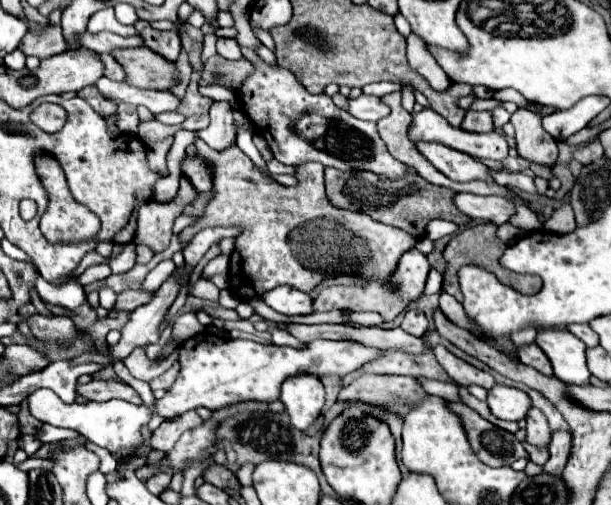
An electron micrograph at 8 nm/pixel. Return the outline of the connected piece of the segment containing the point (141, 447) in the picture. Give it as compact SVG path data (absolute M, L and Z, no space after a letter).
M45 388L33 392L27 402L29 402L31 416L35 416L43 424L77 430L89 442L93 442L97 446L103 446L109 452L129 450L129 456L119 460L117 470L137 470L139 466L145 464L147 454L151 452L151 438L149 438L151 434L149 434L149 428L147 428L151 412L145 404L135 406L135 404L129 404L125 400L109 400L109 402L101 402L101 404L97 404L97 402L65 404L55 396L55 392L45 390Z

